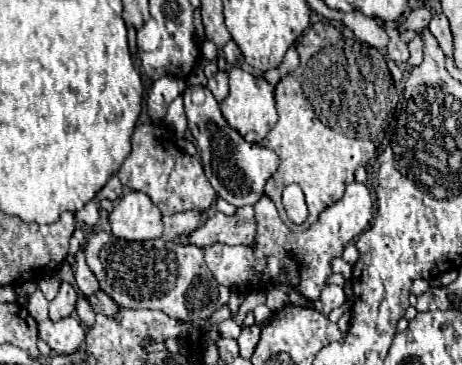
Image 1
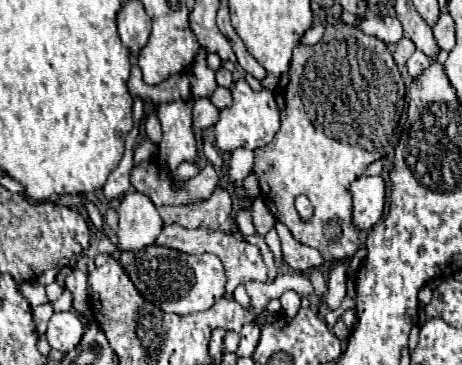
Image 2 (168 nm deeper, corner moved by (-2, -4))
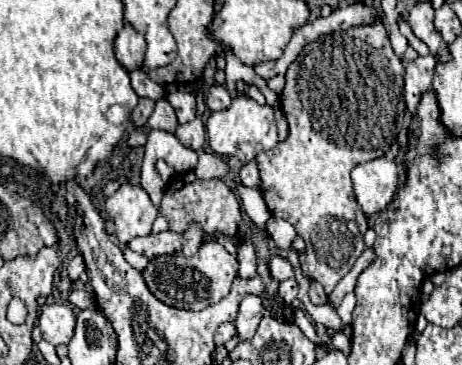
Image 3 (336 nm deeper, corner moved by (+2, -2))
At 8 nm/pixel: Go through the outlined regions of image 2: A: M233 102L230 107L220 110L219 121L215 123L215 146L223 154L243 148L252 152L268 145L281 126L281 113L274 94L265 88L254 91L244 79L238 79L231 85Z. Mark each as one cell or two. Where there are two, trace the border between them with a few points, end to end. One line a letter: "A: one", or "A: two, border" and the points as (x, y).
A: one

